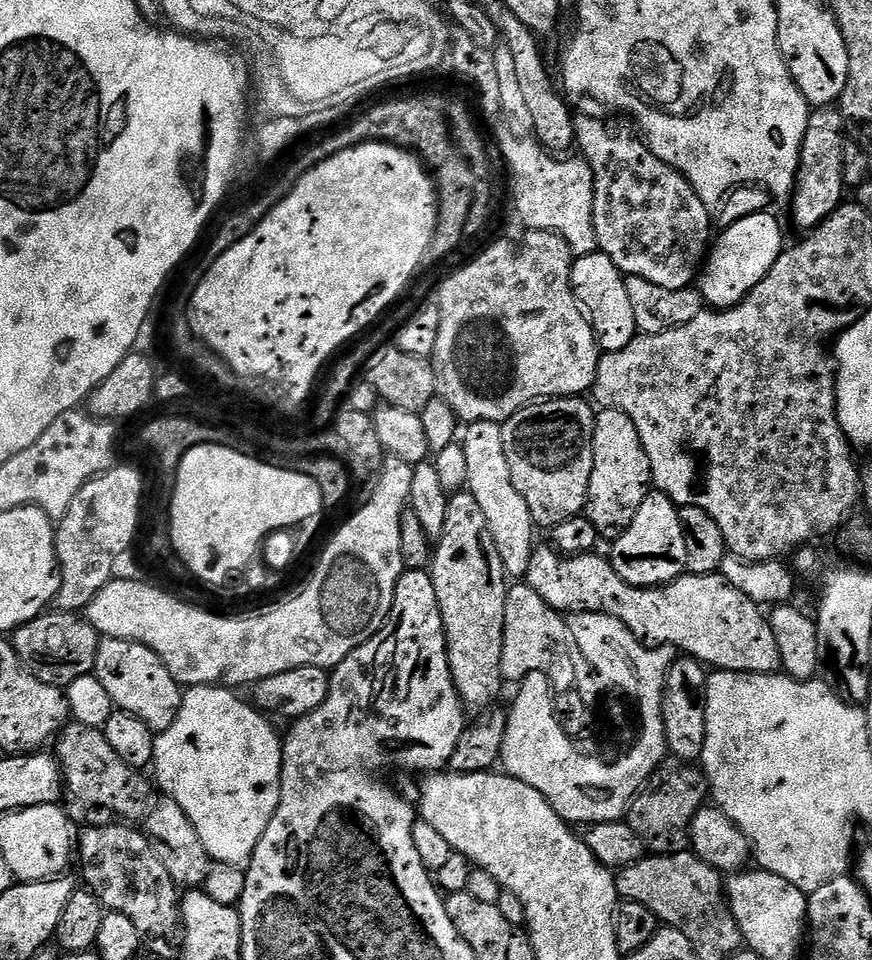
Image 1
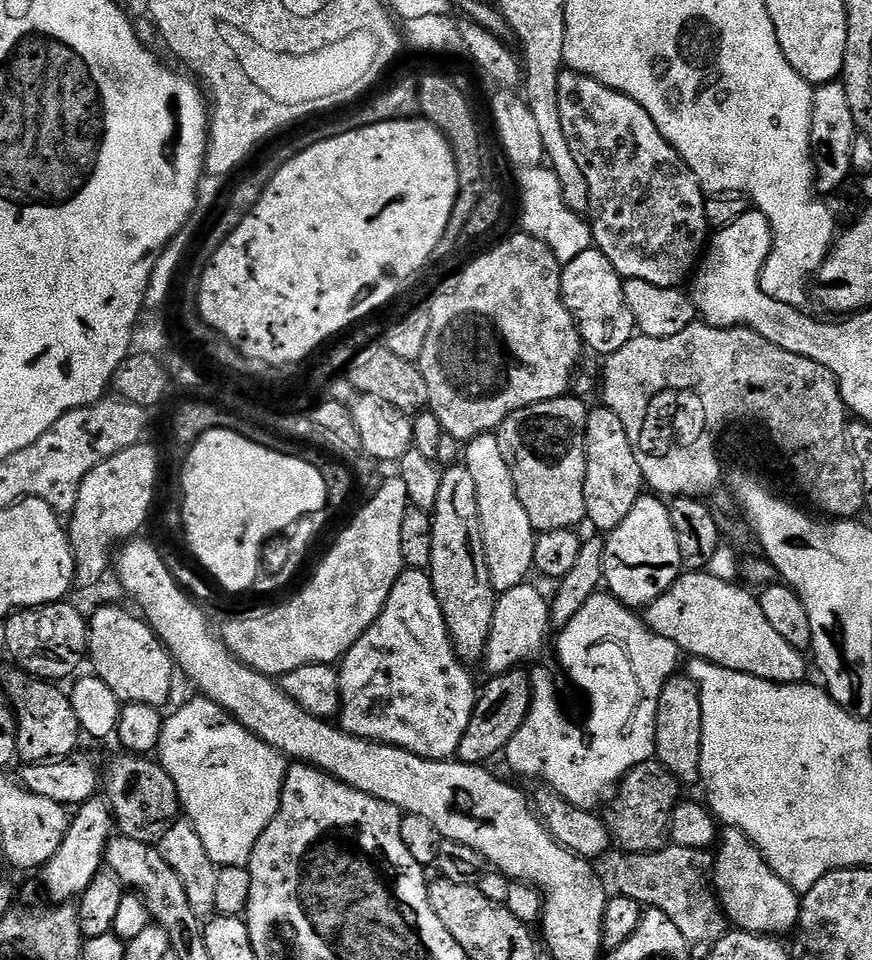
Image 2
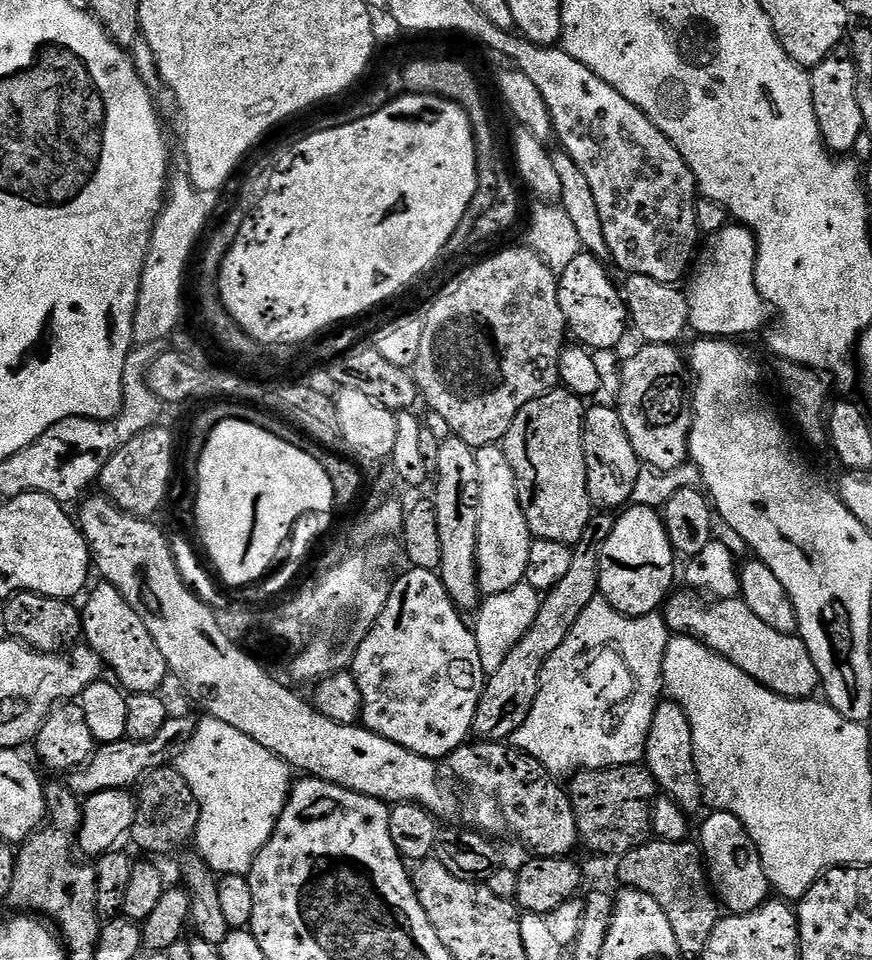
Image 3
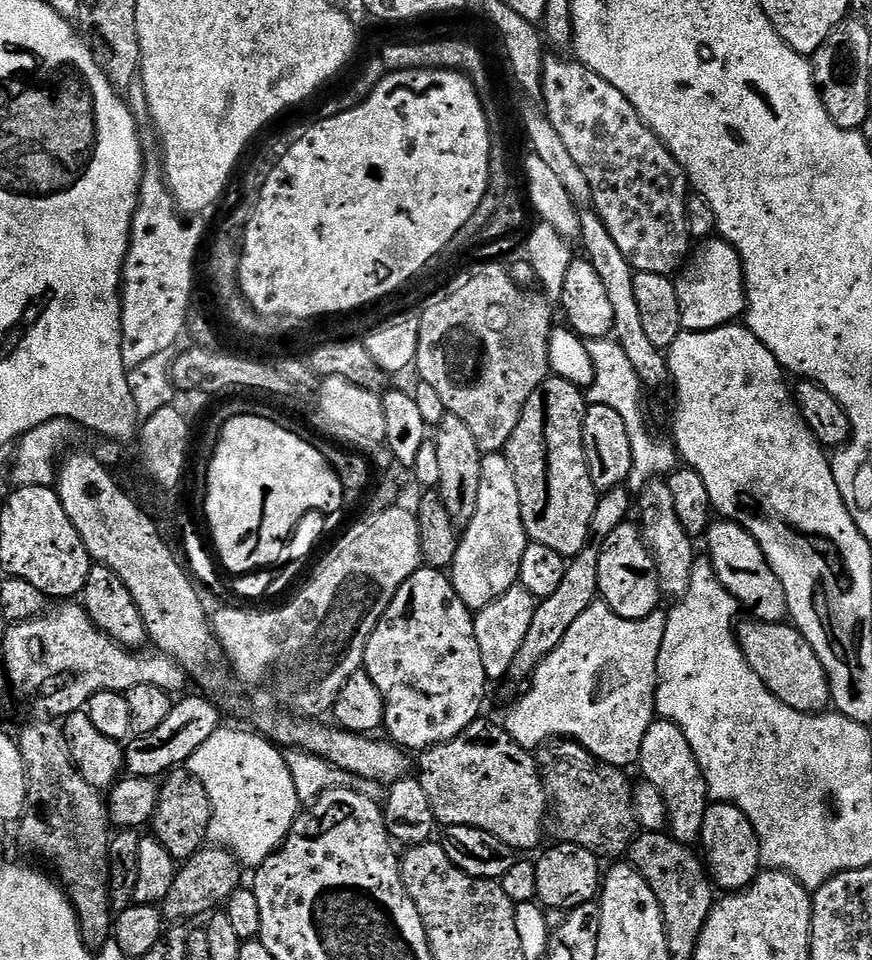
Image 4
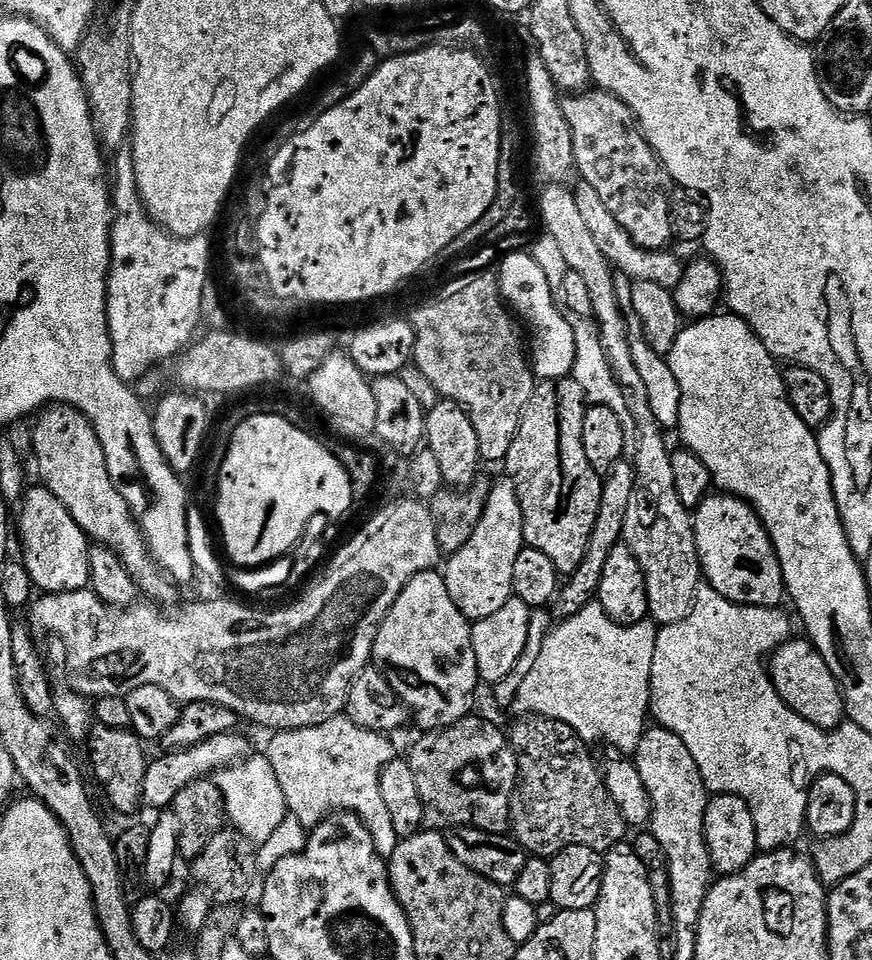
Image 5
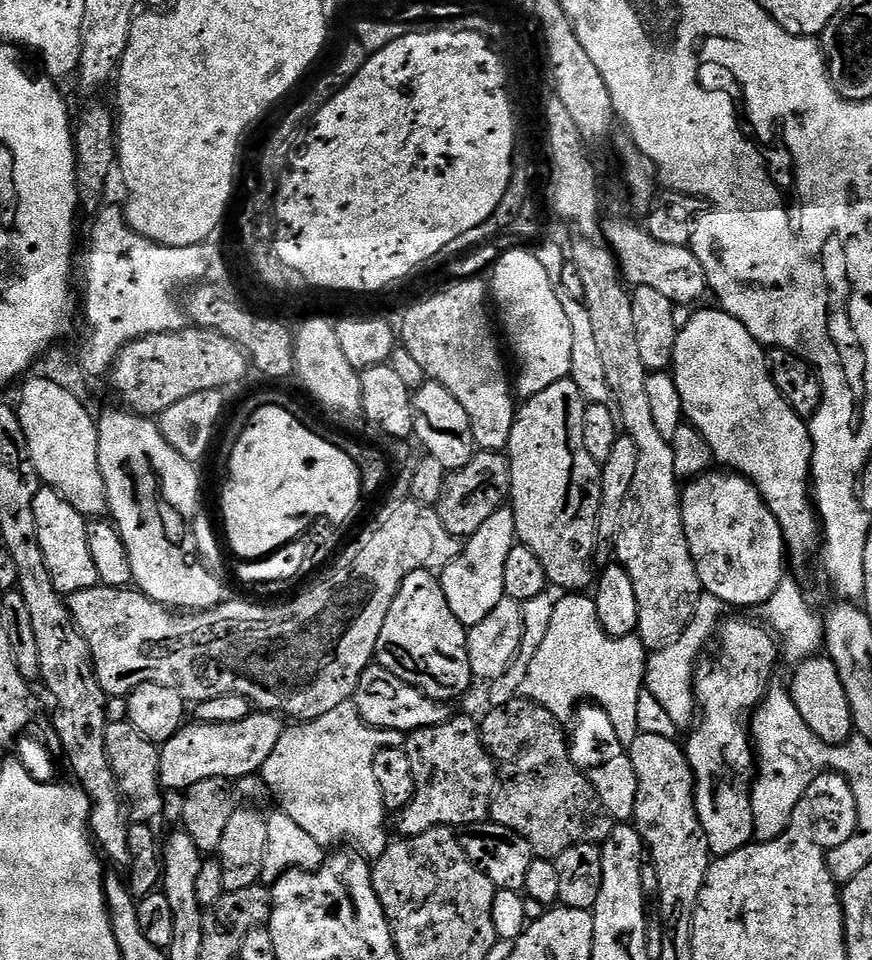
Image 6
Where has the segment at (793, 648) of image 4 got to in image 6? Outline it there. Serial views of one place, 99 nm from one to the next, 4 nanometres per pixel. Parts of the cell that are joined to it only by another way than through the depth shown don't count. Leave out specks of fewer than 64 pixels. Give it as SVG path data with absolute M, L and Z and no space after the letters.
M817 654L801 660L795 665L794 672L796 677L790 680L790 687L794 706L798 706L798 714L802 714L802 722L806 722L806 726L810 726L810 730L814 730L814 734L822 738L822 742L848 744L854 736L850 698L846 698L846 686L842 686L836 663L826 654Z

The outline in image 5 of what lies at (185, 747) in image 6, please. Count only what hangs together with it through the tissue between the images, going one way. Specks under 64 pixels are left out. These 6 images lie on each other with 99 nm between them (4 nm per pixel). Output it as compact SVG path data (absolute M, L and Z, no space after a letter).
M239 731L230 734L222 734L218 738L210 738L206 742L202 742L198 746L190 746L182 748L179 752L168 752L163 754L149 763L146 770L146 778L144 779L144 787L142 789L142 800L145 805L148 804L155 810L171 809L174 798L182 790L186 790L186 786L190 786L190 782L202 780L211 777L220 771L221 768L228 768L232 764L238 764L241 760L247 760L250 755L248 749L248 740L244 736L240 736Z

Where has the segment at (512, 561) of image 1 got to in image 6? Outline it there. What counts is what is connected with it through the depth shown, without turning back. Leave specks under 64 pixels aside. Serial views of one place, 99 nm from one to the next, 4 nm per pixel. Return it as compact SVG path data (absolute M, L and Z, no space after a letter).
M505 506L494 510L482 526L472 536L467 537L461 554L454 558L439 573L442 591L446 594L446 602L450 602L450 610L454 610L454 618L462 622L465 628L473 628L498 602L505 600L504 575L506 558L510 550L518 543L516 527L514 526L514 514L511 507Z

